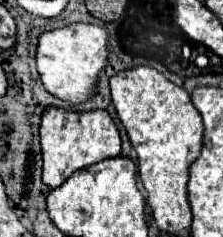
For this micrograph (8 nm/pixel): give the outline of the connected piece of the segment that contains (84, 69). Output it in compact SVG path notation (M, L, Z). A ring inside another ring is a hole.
M73 23L63 29L47 31L39 37L37 47L37 71L45 89L71 103L83 103L95 91L101 69L109 63L109 47L107 47L107 33L99 25L89 23Z

